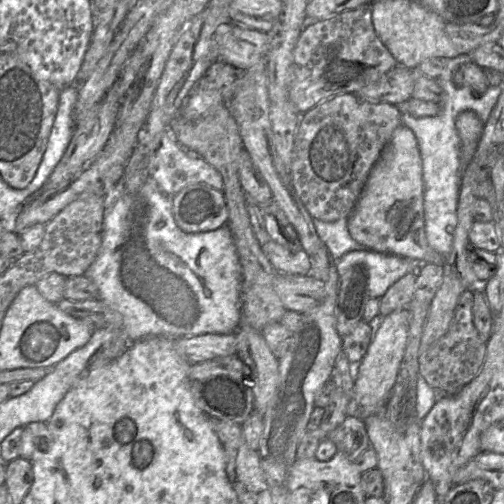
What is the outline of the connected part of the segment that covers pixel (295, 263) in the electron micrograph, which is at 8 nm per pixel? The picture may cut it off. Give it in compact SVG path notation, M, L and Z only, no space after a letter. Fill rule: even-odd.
M270 240L261 248L276 273L302 276L309 274L310 258L303 249L290 250L273 240Z

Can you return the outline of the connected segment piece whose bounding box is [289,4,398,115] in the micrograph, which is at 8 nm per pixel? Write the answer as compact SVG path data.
M364 4L304 26L293 49L289 97L301 115L330 97L356 94L396 65L397 61L374 29L370 4Z

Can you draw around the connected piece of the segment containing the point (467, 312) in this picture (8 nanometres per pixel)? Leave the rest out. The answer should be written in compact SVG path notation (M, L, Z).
M465 290L458 298L453 319L447 332L419 356L419 373L438 396L458 393L480 372L485 356L486 344L481 341L472 321L473 291Z

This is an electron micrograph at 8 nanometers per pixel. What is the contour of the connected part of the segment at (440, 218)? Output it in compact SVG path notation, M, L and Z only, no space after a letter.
M470 54L444 58L444 66L436 77L442 89L438 103L440 111L434 116L415 117L407 112L404 103L396 104L402 114L402 124L411 129L417 139L422 160L424 228L428 245L443 256L452 247L457 223L456 207L458 200L459 169L461 164L460 139L455 126L456 117L465 110L473 110L484 124L501 93L503 83L489 85L484 94L475 93L468 86L458 86L453 82L455 71L463 64L473 61Z

